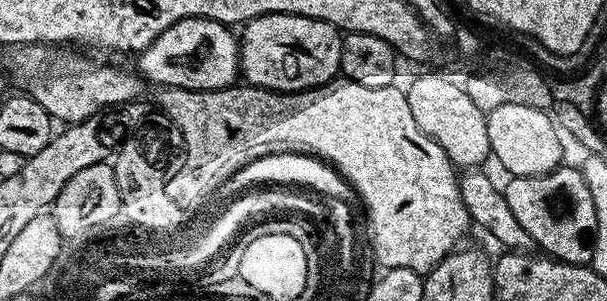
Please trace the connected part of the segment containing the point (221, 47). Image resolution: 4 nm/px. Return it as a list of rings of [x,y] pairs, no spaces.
[[[188,17],[184,21],[176,21],[152,45],[148,45],[137,56],[138,67],[136,71],[147,84],[155,83],[155,88],[175,87],[176,89],[188,89],[189,91],[215,91],[225,87],[235,86],[240,79],[240,68],[238,66],[238,44],[239,36],[234,35],[227,24],[220,21],[212,21],[204,17]]]

